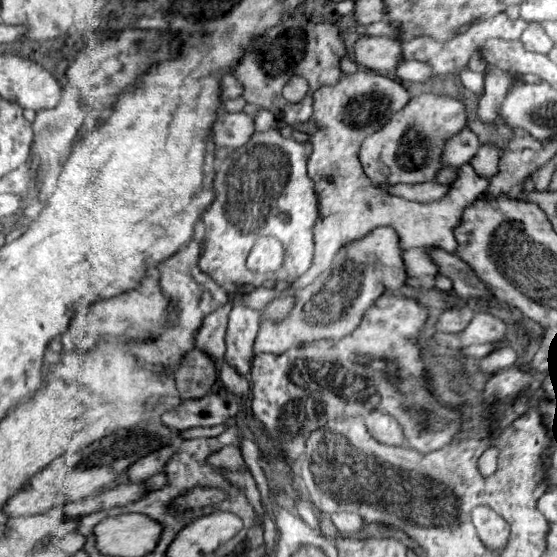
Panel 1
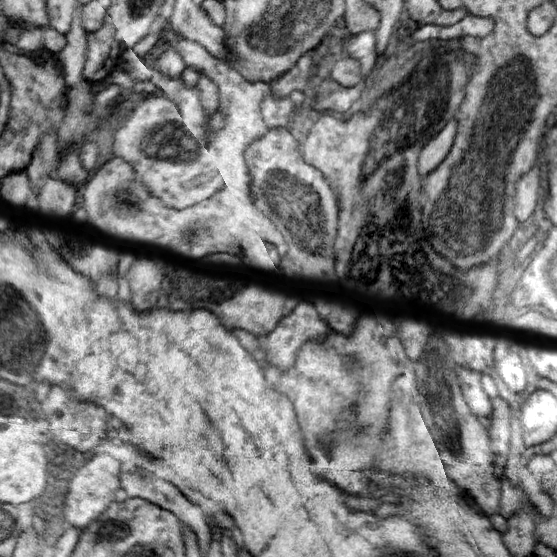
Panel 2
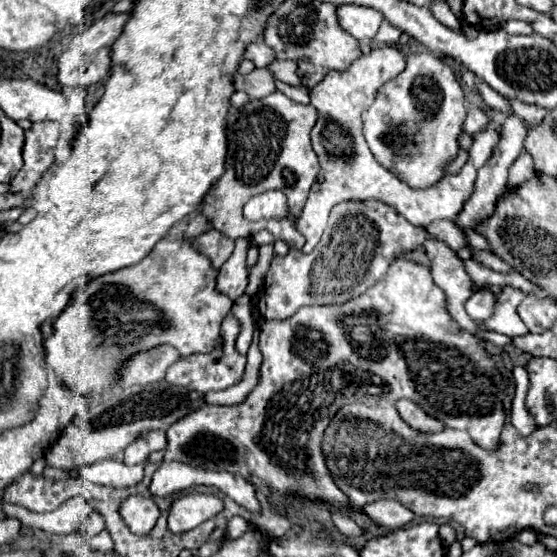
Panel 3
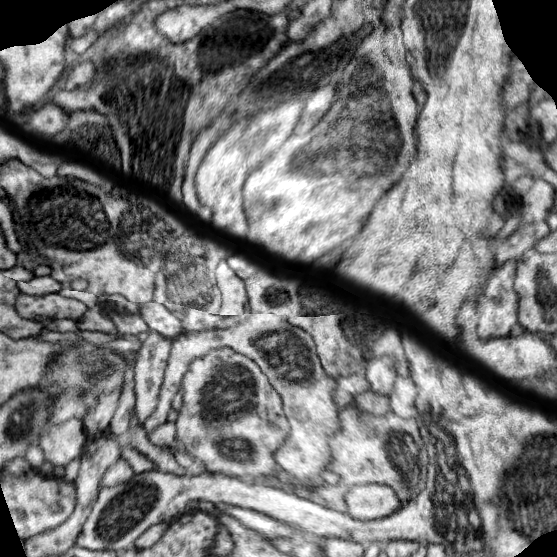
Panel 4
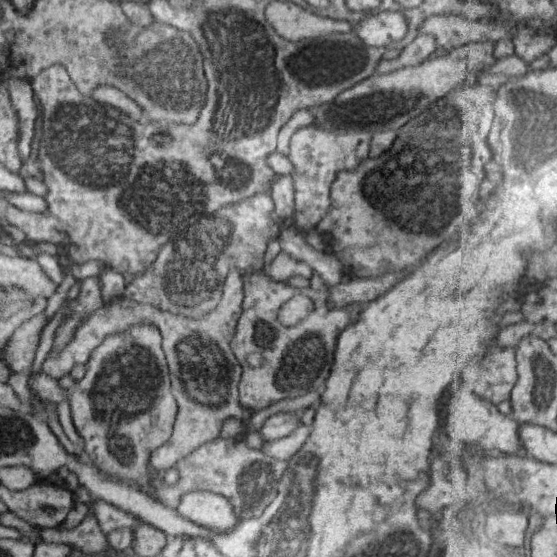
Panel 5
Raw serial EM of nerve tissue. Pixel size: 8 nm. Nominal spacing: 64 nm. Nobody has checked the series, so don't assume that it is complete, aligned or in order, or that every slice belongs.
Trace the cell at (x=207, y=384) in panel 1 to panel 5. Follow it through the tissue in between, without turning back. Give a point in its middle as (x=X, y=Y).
(x=393, y=208)

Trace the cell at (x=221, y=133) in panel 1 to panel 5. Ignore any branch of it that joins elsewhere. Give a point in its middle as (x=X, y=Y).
(x=277, y=425)

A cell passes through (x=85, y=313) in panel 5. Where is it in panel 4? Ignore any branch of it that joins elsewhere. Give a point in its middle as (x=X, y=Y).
(x=148, y=374)

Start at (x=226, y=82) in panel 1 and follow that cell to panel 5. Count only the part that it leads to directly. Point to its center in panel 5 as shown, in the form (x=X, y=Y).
(x=282, y=448)

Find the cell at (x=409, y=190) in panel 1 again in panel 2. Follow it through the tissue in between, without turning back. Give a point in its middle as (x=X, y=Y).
(x=209, y=94)

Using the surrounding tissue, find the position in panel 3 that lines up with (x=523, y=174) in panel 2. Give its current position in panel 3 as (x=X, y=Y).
(x=395, y=502)

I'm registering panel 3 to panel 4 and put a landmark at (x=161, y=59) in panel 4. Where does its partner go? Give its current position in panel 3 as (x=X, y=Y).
(x=278, y=483)

